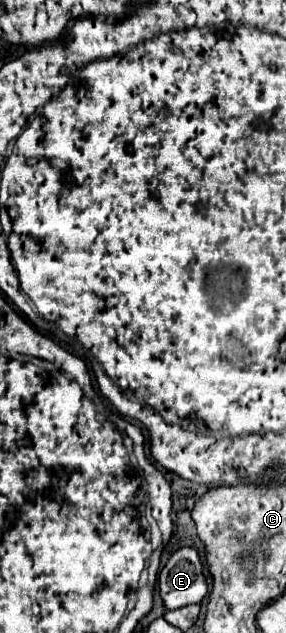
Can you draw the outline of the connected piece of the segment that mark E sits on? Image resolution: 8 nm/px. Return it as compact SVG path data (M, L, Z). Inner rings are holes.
M178 549L168 563L160 569L158 591L166 609L180 609L192 603L200 603L208 593L204 565L196 549Z

